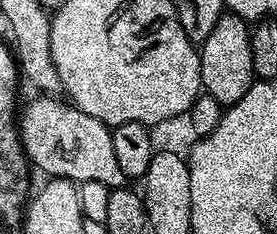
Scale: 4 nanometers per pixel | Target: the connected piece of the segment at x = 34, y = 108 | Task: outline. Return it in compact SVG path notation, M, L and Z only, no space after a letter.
M37 96L19 114L21 147L34 167L37 166L49 178L70 178L75 183L99 180L110 188L126 185L125 173L115 161L115 148L110 127L95 116L77 109L57 96Z

